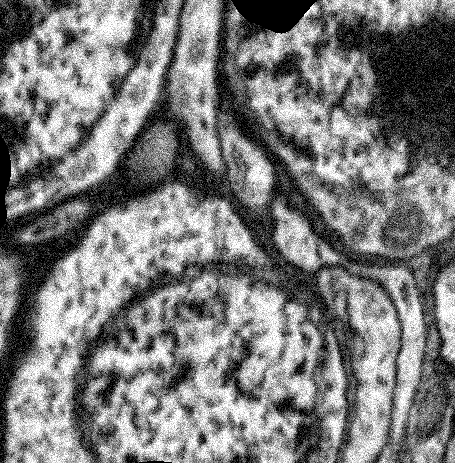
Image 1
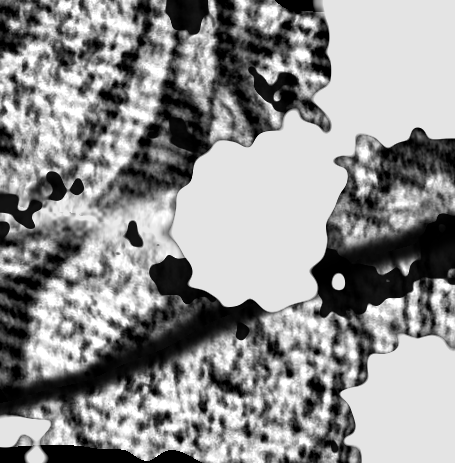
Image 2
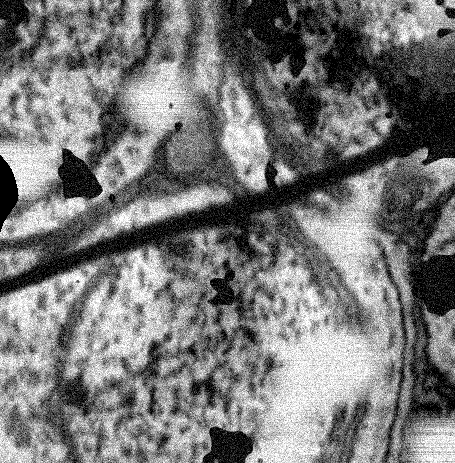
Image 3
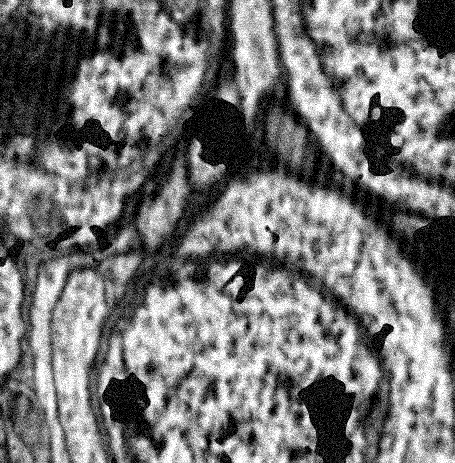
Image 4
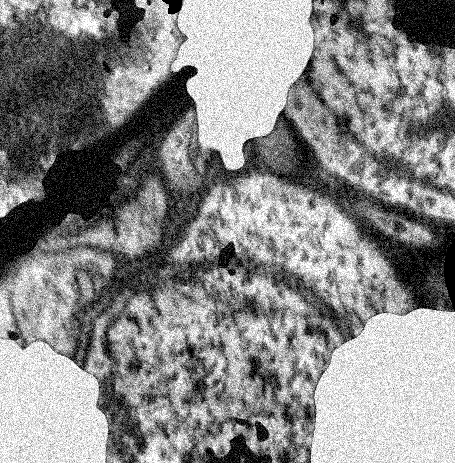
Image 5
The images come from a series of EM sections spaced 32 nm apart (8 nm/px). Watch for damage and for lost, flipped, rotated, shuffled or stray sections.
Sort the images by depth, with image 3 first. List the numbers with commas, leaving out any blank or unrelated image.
3, 2, 4, 5, 1

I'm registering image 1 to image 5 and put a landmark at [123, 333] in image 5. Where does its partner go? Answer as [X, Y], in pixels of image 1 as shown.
[314, 337]

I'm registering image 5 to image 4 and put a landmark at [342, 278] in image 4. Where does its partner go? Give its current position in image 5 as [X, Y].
[325, 275]

